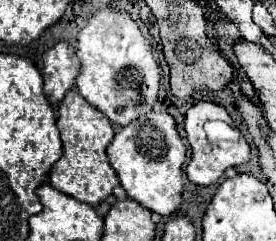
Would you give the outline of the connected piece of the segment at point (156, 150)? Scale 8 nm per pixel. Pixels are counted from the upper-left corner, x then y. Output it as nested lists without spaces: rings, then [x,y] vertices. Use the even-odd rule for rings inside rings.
[[[148,112],[148,116],[140,116],[140,120],[132,120],[124,128],[118,128],[112,144],[106,148],[110,166],[116,170],[120,184],[124,186],[126,194],[138,200],[142,206],[150,208],[160,216],[170,216],[182,200],[182,164],[186,158],[186,146],[182,136],[176,130],[176,120],[168,112]]]

